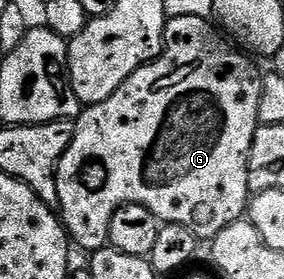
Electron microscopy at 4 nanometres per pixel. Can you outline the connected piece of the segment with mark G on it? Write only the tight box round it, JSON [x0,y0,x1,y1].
[56,17,262,255]

